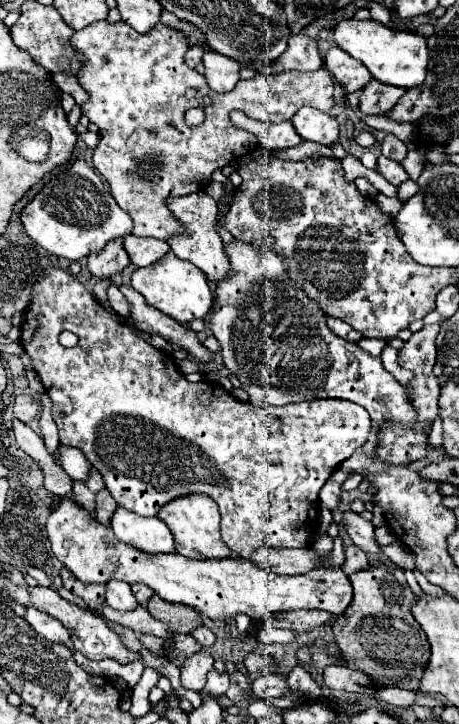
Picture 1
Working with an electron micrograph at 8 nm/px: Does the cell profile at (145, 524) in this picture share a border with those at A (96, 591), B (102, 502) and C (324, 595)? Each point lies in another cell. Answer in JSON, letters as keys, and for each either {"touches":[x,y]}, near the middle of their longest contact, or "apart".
{"A":"apart","B":{"touches":[111,515]},"C":{"touches":[136,547]}}

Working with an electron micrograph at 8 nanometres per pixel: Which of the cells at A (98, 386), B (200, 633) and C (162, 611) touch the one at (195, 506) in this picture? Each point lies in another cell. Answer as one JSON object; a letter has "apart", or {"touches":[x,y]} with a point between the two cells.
{"A":{"touches":[216,506]},"B":"apart","C":"apart"}

